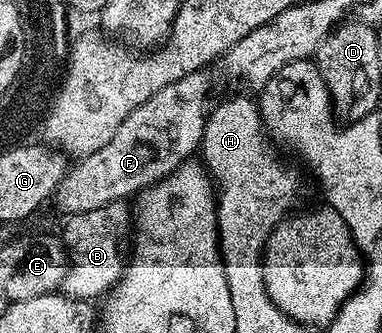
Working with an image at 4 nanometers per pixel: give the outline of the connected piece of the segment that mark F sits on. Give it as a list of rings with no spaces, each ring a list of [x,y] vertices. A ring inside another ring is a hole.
[[[207,71],[190,73],[145,99],[145,103],[113,131],[113,139],[105,143],[101,151],[78,158],[68,168],[55,189],[53,205],[63,215],[97,211],[97,207],[105,207],[114,201],[134,198],[142,189],[150,189],[168,177],[203,144],[203,128],[209,112],[207,96],[211,93],[209,74]]]

